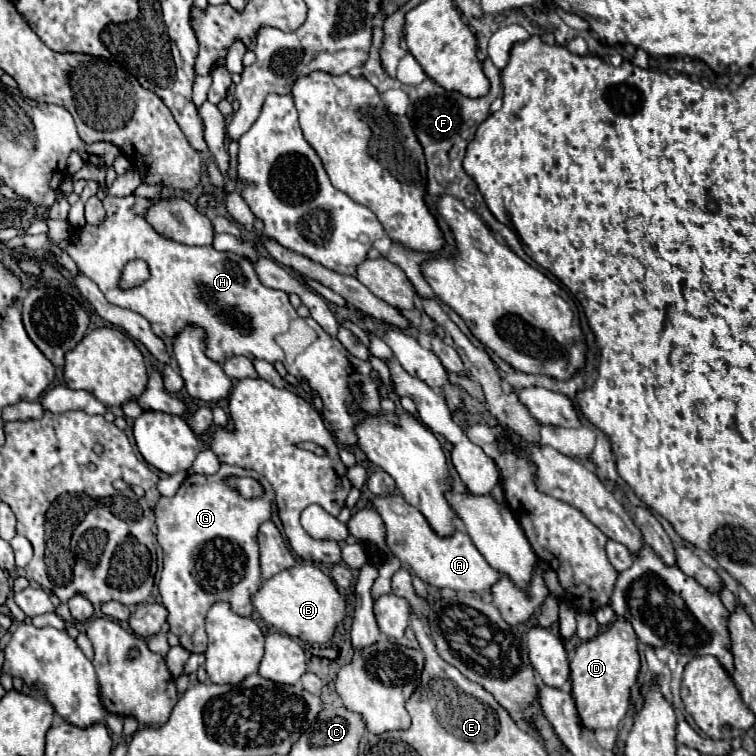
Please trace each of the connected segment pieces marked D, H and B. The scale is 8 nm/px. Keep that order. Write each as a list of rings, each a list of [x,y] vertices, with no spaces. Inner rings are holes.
[[[617,618],[607,626],[603,634],[593,640],[581,642],[569,662],[571,668],[571,696],[575,700],[581,726],[595,730],[617,730],[619,722],[625,718],[629,710],[631,686],[637,680],[639,672],[639,652],[637,652],[637,636],[631,624],[623,618]]]
[[[137,194],[123,196],[123,198],[107,196],[105,222],[101,226],[83,226],[77,234],[73,230],[69,238],[69,246],[65,252],[77,264],[79,272],[91,278],[111,304],[133,310],[143,318],[147,318],[151,324],[151,330],[159,338],[165,338],[165,336],[173,338],[185,324],[197,324],[207,332],[207,356],[219,364],[223,364],[231,356],[247,356],[249,360],[263,358],[267,362],[275,362],[275,360],[283,362],[283,352],[275,344],[275,336],[287,332],[291,322],[297,318],[297,312],[289,304],[287,294],[275,288],[263,286],[253,264],[247,258],[241,258],[233,252],[217,252],[213,246],[199,248],[199,246],[175,244],[175,240],[167,240],[165,236],[159,236],[159,232],[155,232],[155,228],[151,228],[151,224],[147,224],[147,218],[145,218],[151,204],[155,204],[151,198],[141,198]],[[135,258],[141,258],[149,264],[151,278],[137,288],[119,290],[117,282],[119,282],[121,270],[129,260],[135,260]],[[235,314],[239,314],[243,320],[235,320],[233,318]]]
[[[307,561],[298,562],[297,566],[263,582],[261,590],[253,596],[253,606],[267,624],[309,644],[327,644],[333,638],[335,628],[343,624],[347,610],[345,598],[339,594],[333,580]]]

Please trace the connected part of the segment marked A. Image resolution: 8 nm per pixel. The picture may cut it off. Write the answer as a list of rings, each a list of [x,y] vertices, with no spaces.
[[[401,494],[389,496],[375,496],[373,500],[375,510],[381,514],[385,528],[387,528],[387,546],[391,552],[407,564],[417,578],[423,582],[437,586],[437,588],[451,588],[461,592],[475,592],[479,596],[491,596],[491,586],[499,580],[499,572],[491,568],[485,558],[475,550],[471,538],[455,530],[451,536],[439,536],[425,520],[425,516],[409,506]]]

